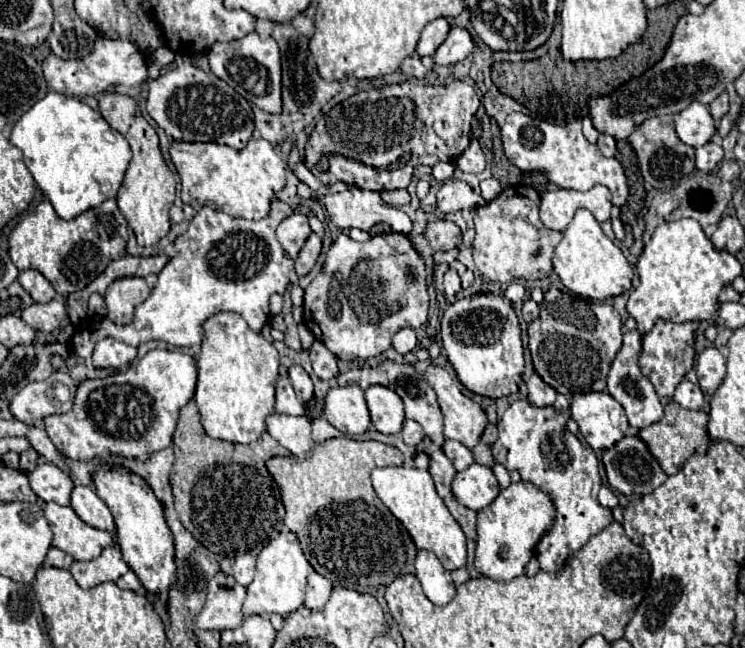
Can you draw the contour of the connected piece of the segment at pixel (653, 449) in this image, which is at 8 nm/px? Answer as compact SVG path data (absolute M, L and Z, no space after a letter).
M675 401L665 405L665 415L661 421L641 429L637 435L667 475L675 475L693 453L703 453L713 443L707 437L707 413L683 409L681 405L675 405Z

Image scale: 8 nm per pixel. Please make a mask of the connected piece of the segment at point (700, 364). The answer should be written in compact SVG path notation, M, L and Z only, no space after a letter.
M709 347L697 357L695 371L697 371L699 385L705 393L711 395L721 385L725 377L725 365L727 365L727 359L717 347Z

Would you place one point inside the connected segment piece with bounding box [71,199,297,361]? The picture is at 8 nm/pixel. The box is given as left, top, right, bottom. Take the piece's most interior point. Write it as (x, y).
(222, 264)

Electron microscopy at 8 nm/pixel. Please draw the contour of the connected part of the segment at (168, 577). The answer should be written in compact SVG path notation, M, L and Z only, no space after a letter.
M101 467L95 475L95 491L109 507L115 527L117 543L121 547L125 563L135 571L139 581L149 593L167 593L177 581L177 563L175 563L175 543L169 531L169 525L163 517L163 505L151 493L149 485L139 477L121 467L105 469Z

